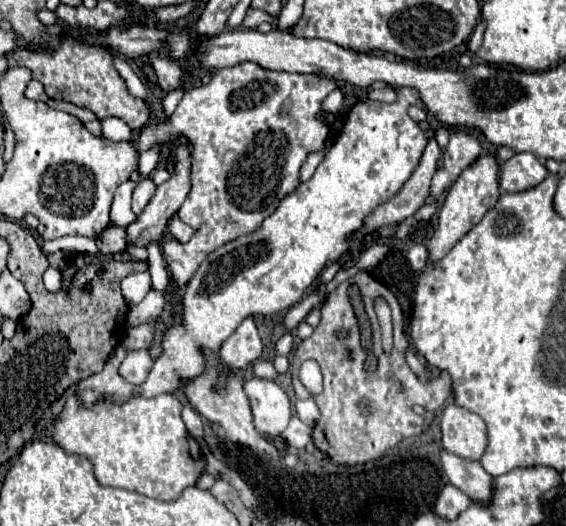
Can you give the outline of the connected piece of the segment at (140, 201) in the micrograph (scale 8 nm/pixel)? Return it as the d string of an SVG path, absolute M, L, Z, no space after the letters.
M142 178L142 180L138 182L138 186L136 186L134 194L132 194L132 212L134 212L134 214L140 214L140 212L142 212L142 208L144 208L144 206L148 204L148 200L152 198L154 190L156 190L156 186L154 186L154 182L152 182L150 178Z

